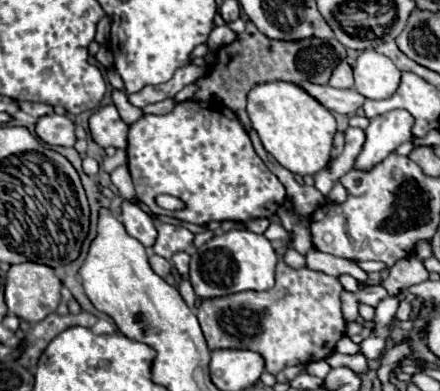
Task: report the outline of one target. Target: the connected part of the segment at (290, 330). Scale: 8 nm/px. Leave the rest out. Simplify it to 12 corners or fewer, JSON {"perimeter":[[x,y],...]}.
{"perimeter":[[277,263],[275,285],[205,299],[209,349],[255,349],[277,375],[345,333],[343,287]]}

